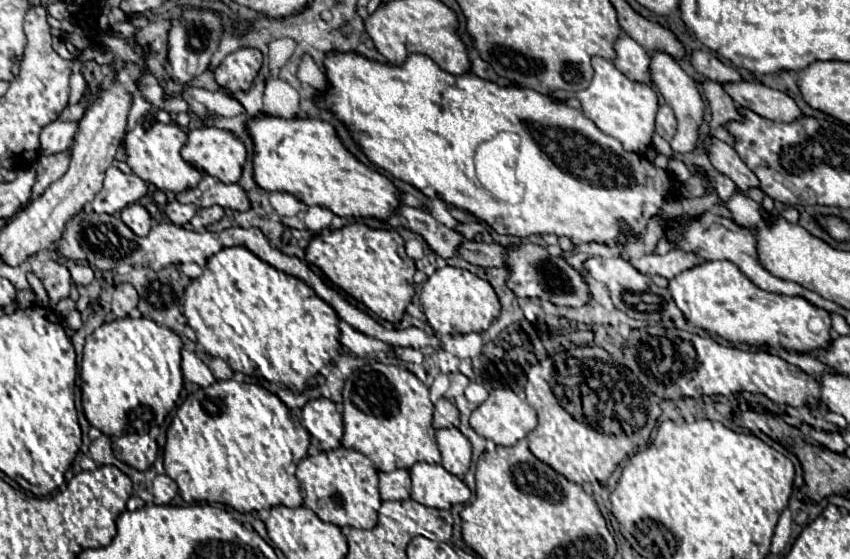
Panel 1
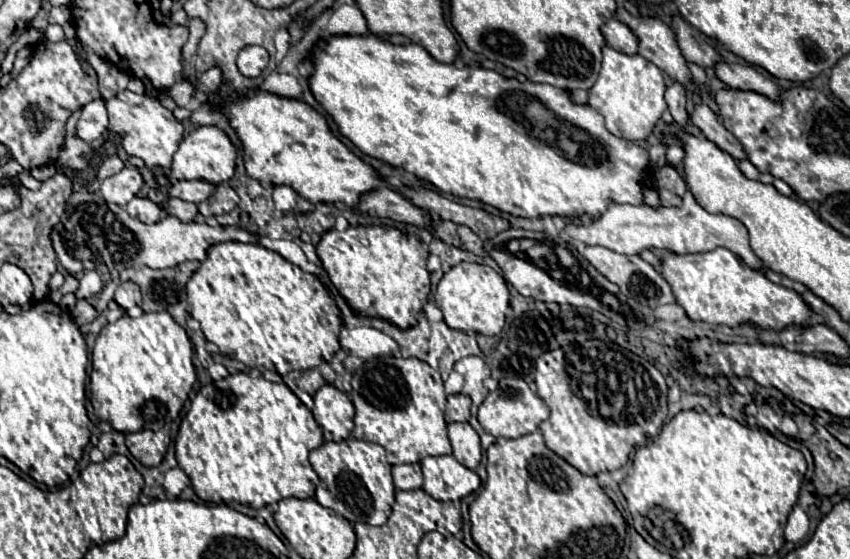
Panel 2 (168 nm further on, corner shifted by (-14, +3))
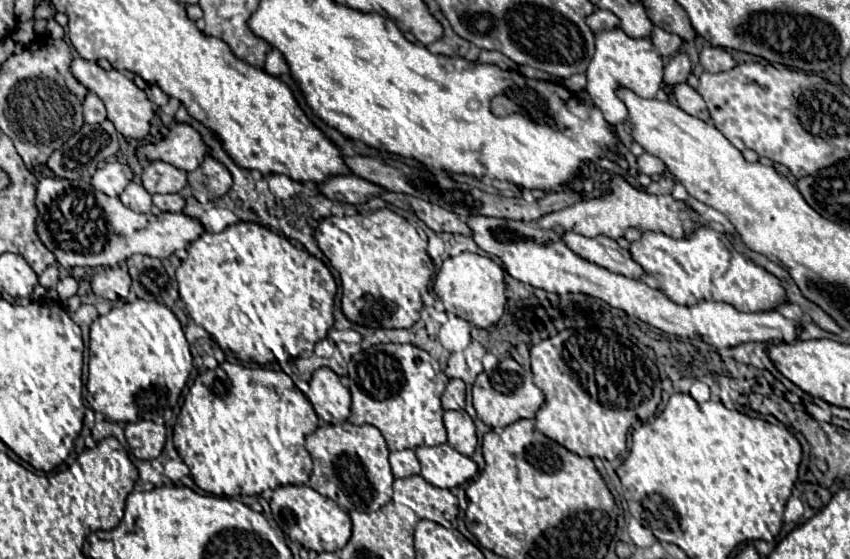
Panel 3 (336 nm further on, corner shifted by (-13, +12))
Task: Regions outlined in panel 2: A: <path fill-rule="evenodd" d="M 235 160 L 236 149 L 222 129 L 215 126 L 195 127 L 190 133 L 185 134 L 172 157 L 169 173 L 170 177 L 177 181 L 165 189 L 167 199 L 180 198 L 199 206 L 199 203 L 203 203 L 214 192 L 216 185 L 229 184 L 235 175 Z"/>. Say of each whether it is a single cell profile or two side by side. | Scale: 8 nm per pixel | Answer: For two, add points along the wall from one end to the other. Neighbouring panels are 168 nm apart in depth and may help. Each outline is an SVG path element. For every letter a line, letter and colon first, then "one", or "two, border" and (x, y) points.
A: two, border (177, 181), (197, 178), (215, 185)

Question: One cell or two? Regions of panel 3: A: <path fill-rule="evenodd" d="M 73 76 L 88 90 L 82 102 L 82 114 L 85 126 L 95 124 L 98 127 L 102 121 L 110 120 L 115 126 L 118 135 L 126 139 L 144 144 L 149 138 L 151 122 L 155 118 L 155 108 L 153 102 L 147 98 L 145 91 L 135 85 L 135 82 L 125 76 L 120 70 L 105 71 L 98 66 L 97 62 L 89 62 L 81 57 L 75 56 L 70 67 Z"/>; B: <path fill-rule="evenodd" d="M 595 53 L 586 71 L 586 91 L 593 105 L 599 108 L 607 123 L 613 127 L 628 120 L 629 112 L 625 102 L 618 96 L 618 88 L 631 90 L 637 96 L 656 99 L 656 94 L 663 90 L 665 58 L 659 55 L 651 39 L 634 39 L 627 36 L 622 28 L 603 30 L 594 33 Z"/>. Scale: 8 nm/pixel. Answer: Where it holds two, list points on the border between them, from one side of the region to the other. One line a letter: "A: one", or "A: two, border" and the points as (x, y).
A: two, border (88, 92), (94, 93), (102, 101), (106, 119)
B: one

